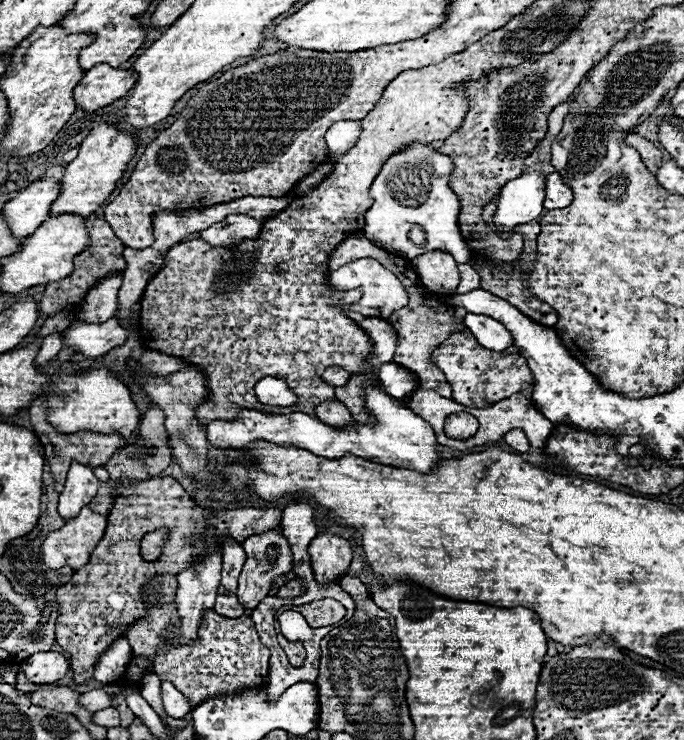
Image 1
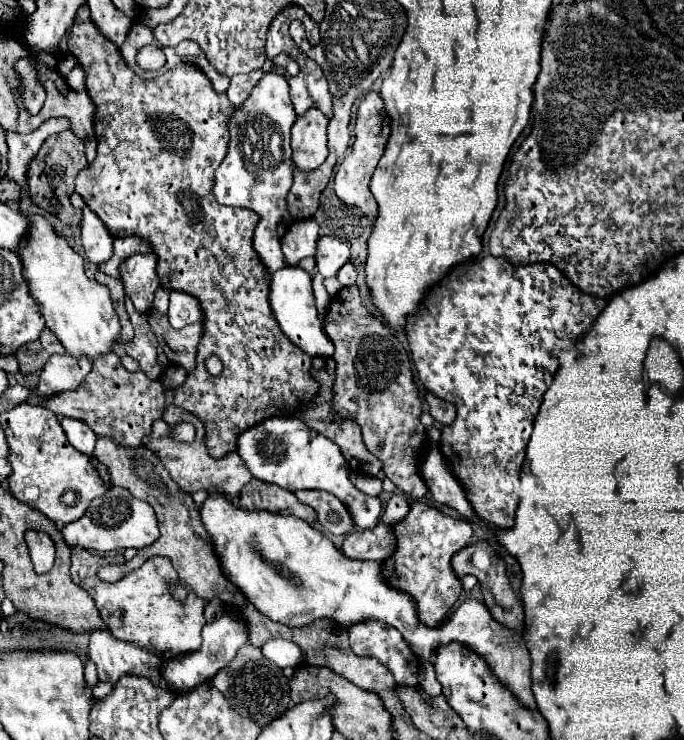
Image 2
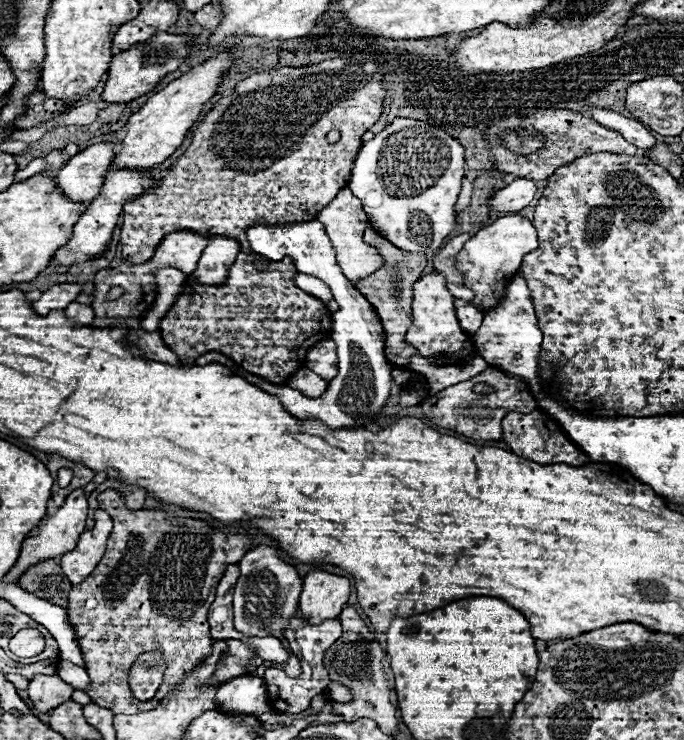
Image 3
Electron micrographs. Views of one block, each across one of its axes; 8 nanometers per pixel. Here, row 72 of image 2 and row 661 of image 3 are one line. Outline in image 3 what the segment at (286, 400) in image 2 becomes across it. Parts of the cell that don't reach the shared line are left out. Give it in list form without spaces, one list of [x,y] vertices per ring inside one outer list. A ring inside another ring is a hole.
[[[106,490],[98,496],[98,504],[114,520],[114,530],[108,538],[108,548],[94,572],[82,582],[72,586],[68,596],[68,618],[76,630],[84,662],[88,666],[88,676],[92,678],[90,690],[86,694],[98,706],[112,710],[114,714],[136,714],[154,709],[158,703],[184,680],[192,668],[198,668],[208,654],[212,654],[212,638],[208,626],[208,608],[216,596],[216,586],[224,576],[224,566],[240,562],[240,558],[250,548],[248,534],[222,534],[212,532],[202,520],[192,518],[162,518],[164,512],[158,510],[138,510],[132,512],[124,506],[124,500],[118,492]],[[88,598],[96,600],[96,606],[88,610]],[[144,652],[160,652],[166,662],[164,684],[154,698],[140,702],[134,698],[128,684],[128,670],[132,662]]]

